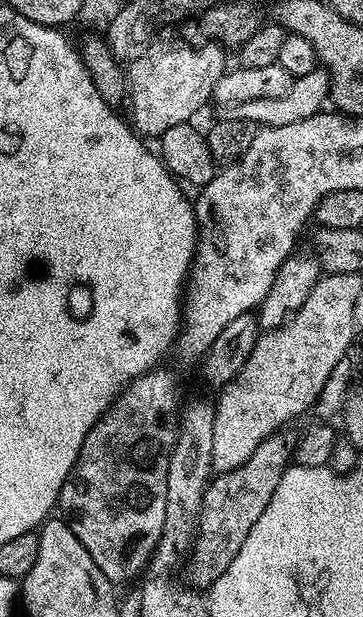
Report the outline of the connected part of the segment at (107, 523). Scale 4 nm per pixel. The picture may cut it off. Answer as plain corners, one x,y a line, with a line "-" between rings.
155,368
134,379
104,412
104,416
84,436
74,473
64,480
58,506
64,520
76,532
76,540
88,548
88,556
96,560
96,568
115,584
130,582
150,565
164,528
164,512
168,504
168,464
170,453
180,433
178,378
170,370

